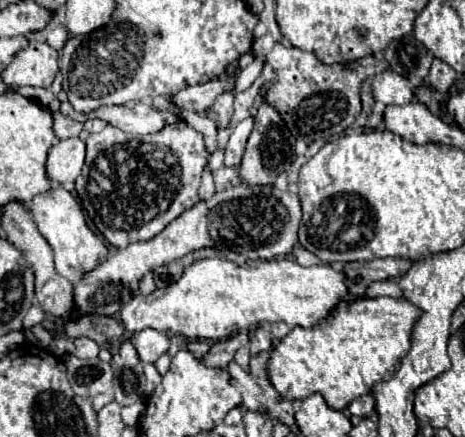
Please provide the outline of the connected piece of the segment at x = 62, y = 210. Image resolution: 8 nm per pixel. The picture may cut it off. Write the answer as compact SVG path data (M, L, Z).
M52 188L46 194L38 194L30 202L28 210L34 216L34 222L40 230L40 234L46 238L46 242L54 250L54 264L56 264L56 272L60 276L68 278L70 282L78 282L86 272L92 272L98 264L102 264L108 258L106 244L102 242L102 238L98 234L94 234L88 228L84 212L70 192L66 192L62 188Z

